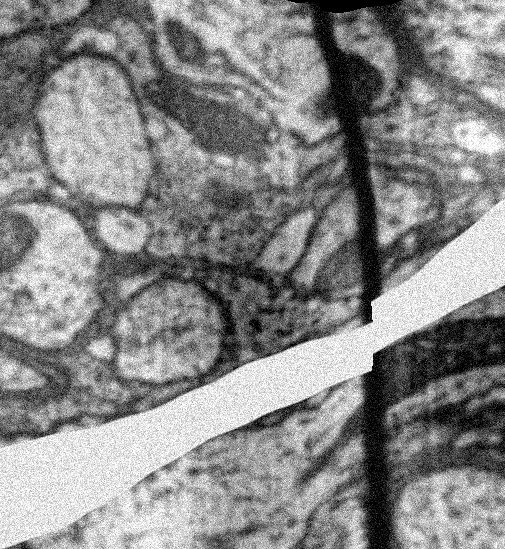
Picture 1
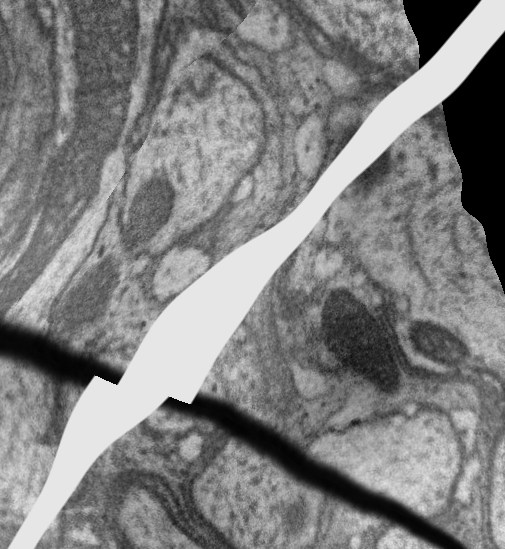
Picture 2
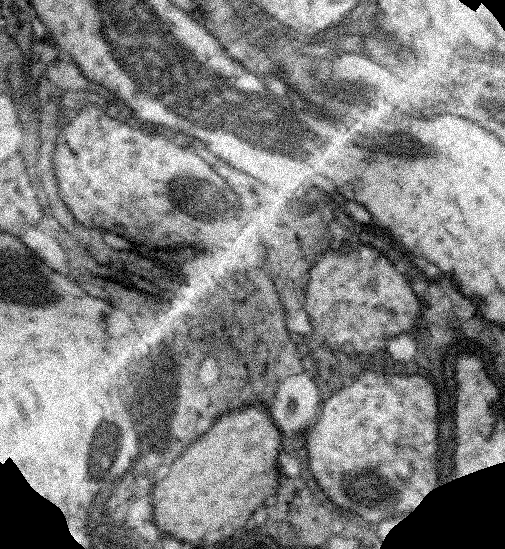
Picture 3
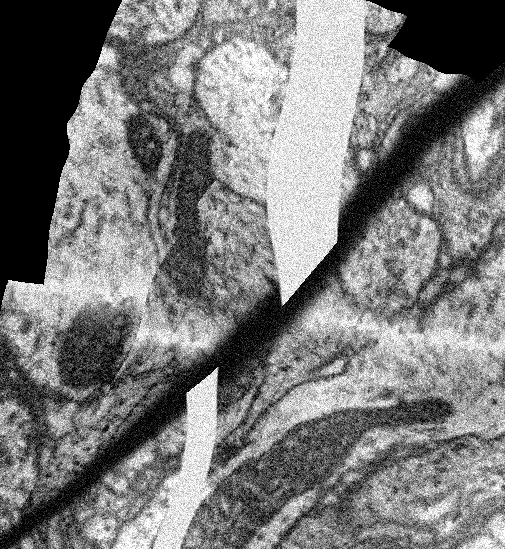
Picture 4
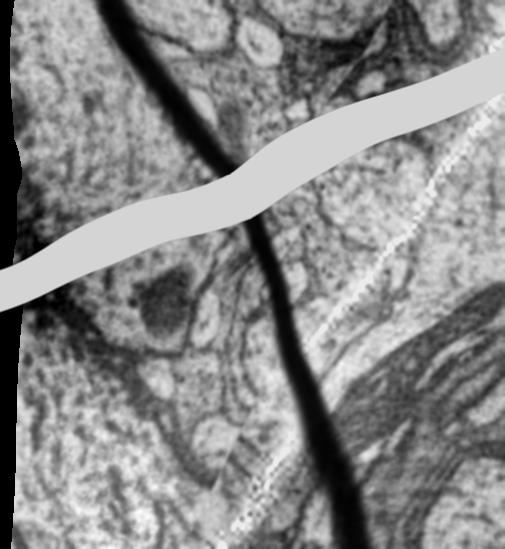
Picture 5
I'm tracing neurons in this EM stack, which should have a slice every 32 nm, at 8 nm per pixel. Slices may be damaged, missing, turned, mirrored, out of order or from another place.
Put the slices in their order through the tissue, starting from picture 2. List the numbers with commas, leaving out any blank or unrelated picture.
2, 5, 3, 4, 1

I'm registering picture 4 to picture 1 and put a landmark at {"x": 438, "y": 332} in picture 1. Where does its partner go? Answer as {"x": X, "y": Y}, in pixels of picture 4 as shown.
{"x": 208, "y": 512}

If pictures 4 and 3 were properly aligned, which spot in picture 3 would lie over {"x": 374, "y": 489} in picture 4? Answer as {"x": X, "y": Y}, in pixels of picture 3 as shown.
{"x": 319, "y": 88}

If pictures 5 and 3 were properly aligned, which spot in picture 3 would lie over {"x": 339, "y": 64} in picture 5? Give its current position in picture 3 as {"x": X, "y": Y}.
{"x": 352, "y": 353}

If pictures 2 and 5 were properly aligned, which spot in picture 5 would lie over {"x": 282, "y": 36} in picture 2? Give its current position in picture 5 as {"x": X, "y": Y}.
{"x": 200, "y": 427}

